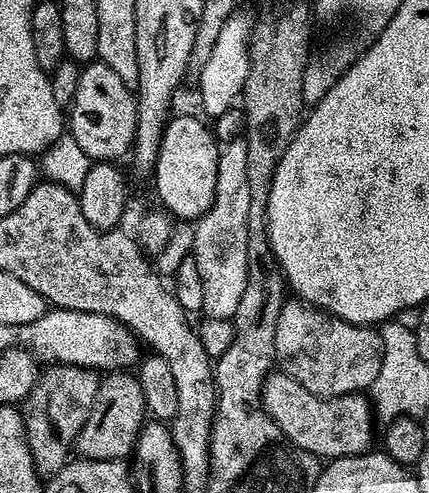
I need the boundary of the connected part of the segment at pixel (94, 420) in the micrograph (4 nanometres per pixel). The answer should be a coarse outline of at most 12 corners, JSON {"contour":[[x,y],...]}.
{"contour":[[136,374],[100,380],[75,451],[128,460],[147,422]]}

